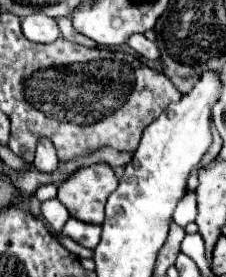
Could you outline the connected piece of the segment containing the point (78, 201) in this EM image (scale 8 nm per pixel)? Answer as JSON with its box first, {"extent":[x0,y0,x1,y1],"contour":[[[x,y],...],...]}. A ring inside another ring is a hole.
{"extent":[58,163,118,225],"contour":[[[96,163],[80,167],[58,183],[58,199],[68,213],[84,223],[100,225],[108,195],[118,187],[118,177],[110,165]]]}

